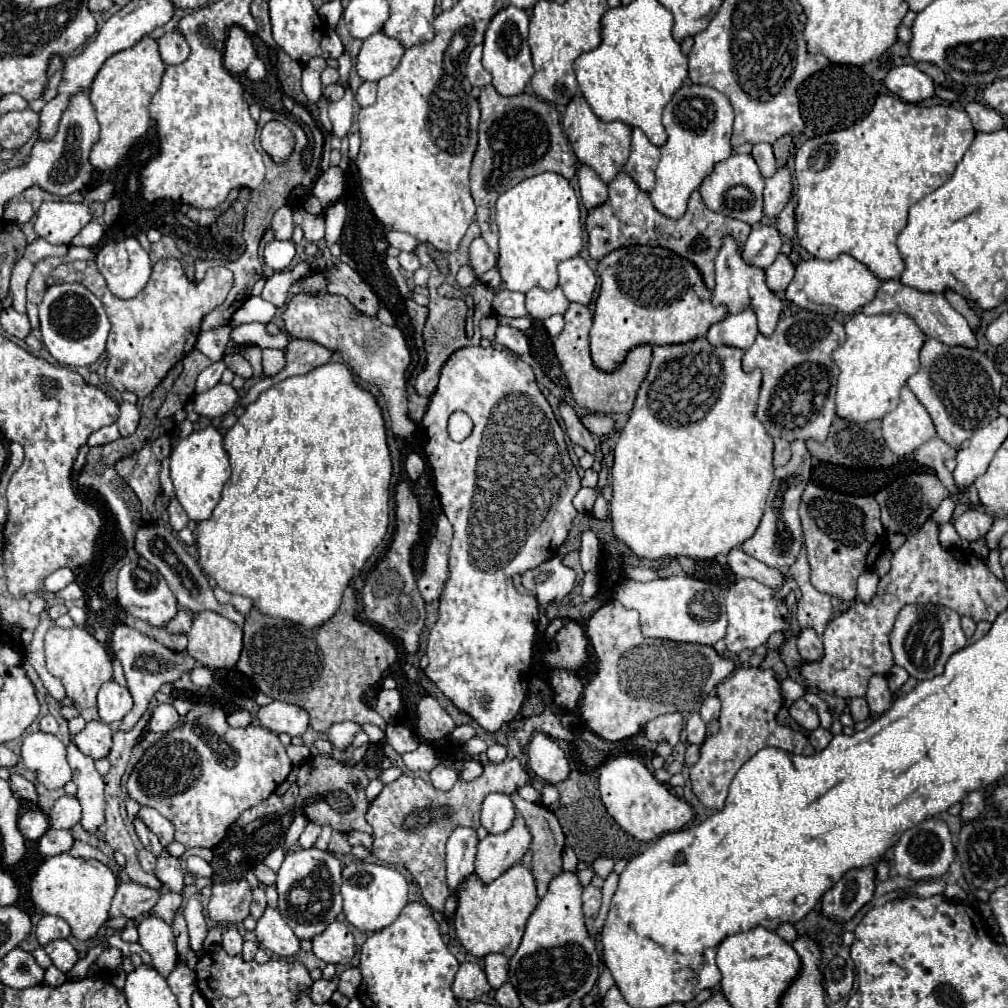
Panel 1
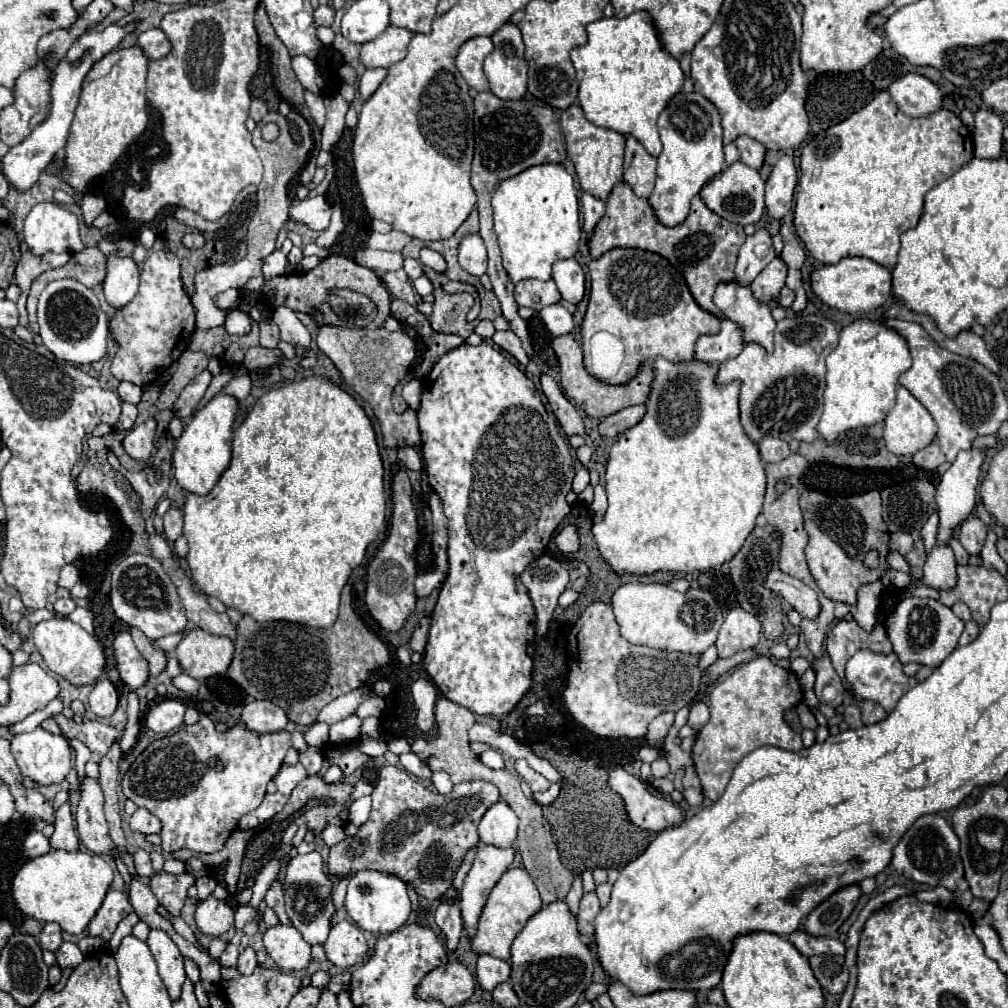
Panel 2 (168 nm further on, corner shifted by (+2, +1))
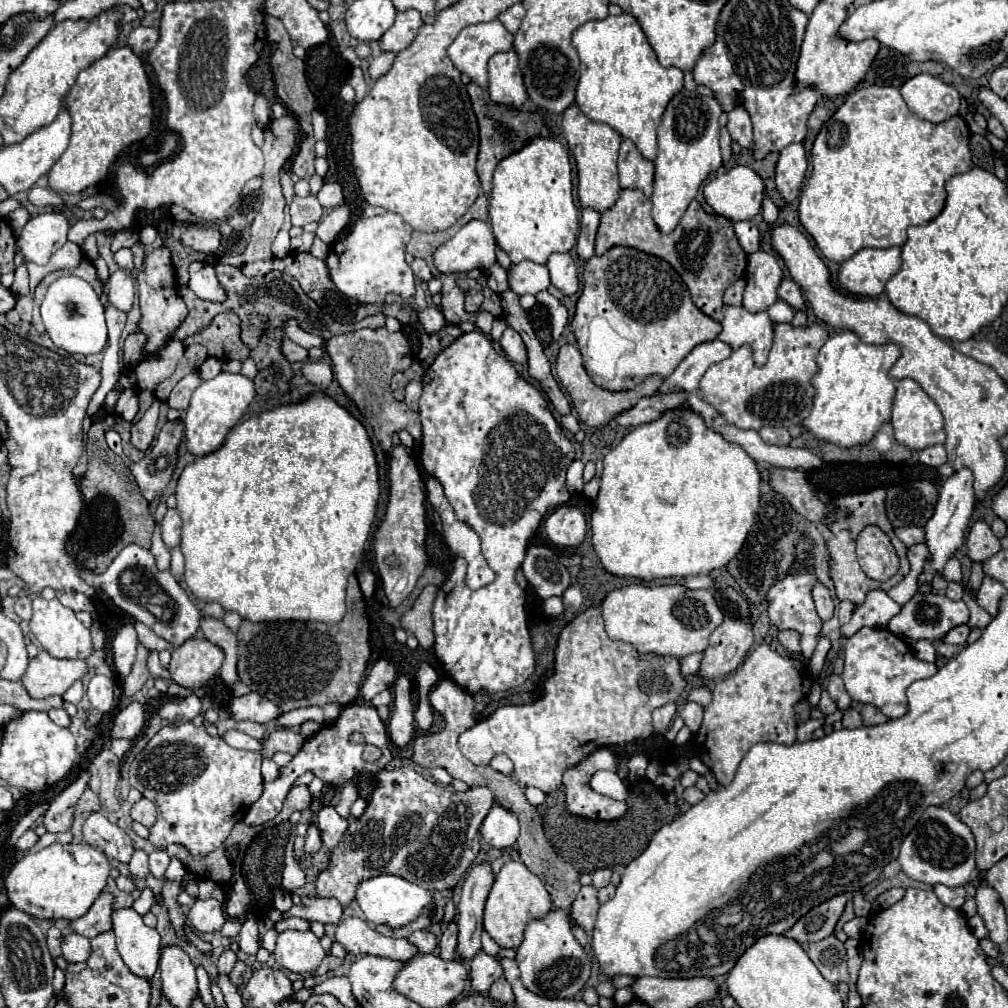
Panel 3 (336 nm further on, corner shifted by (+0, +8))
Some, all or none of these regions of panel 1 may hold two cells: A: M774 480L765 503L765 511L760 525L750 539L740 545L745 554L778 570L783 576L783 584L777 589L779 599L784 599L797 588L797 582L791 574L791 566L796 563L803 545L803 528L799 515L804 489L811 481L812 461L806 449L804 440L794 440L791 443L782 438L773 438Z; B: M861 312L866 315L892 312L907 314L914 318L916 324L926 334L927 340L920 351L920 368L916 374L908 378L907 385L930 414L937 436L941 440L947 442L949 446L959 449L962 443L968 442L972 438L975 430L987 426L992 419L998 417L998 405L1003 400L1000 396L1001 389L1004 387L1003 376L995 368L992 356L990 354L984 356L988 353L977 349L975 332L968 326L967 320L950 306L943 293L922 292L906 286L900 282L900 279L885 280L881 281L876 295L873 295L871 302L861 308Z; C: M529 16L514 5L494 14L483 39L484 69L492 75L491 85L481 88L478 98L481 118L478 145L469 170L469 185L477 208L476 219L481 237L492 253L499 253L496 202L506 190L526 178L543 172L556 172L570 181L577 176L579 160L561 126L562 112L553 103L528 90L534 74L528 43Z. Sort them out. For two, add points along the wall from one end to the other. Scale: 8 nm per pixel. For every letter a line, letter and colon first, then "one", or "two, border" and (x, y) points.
A: two, border (791, 443), (790, 459), (783, 465), (775, 467)
B: two, border (927, 338), (934, 337), (949, 345), (965, 345), (976, 348)
C: two, border (490, 85), (506, 96), (516, 95), (521, 91), (527, 90)

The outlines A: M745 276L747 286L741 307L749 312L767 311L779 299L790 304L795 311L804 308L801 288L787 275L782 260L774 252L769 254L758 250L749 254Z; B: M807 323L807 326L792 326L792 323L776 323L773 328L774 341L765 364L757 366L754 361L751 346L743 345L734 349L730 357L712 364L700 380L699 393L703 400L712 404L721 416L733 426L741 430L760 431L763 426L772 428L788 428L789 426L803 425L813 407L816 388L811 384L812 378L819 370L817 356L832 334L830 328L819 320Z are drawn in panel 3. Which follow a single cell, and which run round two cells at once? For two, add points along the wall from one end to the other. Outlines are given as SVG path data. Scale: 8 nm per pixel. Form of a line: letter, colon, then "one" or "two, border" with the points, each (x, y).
A: two, border (787, 275), (781, 280), (777, 288), (777, 296), (779, 298)
B: one

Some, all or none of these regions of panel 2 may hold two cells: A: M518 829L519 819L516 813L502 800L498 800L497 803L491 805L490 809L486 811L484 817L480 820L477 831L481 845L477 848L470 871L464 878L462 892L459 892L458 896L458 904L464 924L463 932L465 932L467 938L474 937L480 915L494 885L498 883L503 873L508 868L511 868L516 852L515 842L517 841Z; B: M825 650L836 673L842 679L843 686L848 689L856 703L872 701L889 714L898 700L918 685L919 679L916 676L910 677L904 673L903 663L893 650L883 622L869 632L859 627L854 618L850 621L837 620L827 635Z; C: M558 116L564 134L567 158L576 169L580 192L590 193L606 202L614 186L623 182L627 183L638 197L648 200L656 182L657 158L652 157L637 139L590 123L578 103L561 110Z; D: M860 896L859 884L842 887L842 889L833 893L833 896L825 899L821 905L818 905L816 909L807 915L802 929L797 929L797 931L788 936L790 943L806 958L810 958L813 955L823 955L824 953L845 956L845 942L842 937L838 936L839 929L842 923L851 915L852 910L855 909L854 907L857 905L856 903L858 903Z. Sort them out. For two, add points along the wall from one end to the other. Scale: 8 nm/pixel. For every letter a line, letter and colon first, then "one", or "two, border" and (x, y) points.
A: two, border (481, 845), (485, 843), (501, 848), (514, 847)
B: two, border (893, 650), (878, 652), (869, 648), (860, 648), (844, 666), (844, 678), (848, 688)
C: two, border (626, 136), (622, 158), (623, 181)
D: two, border (801, 929), (812, 936), (837, 936)

